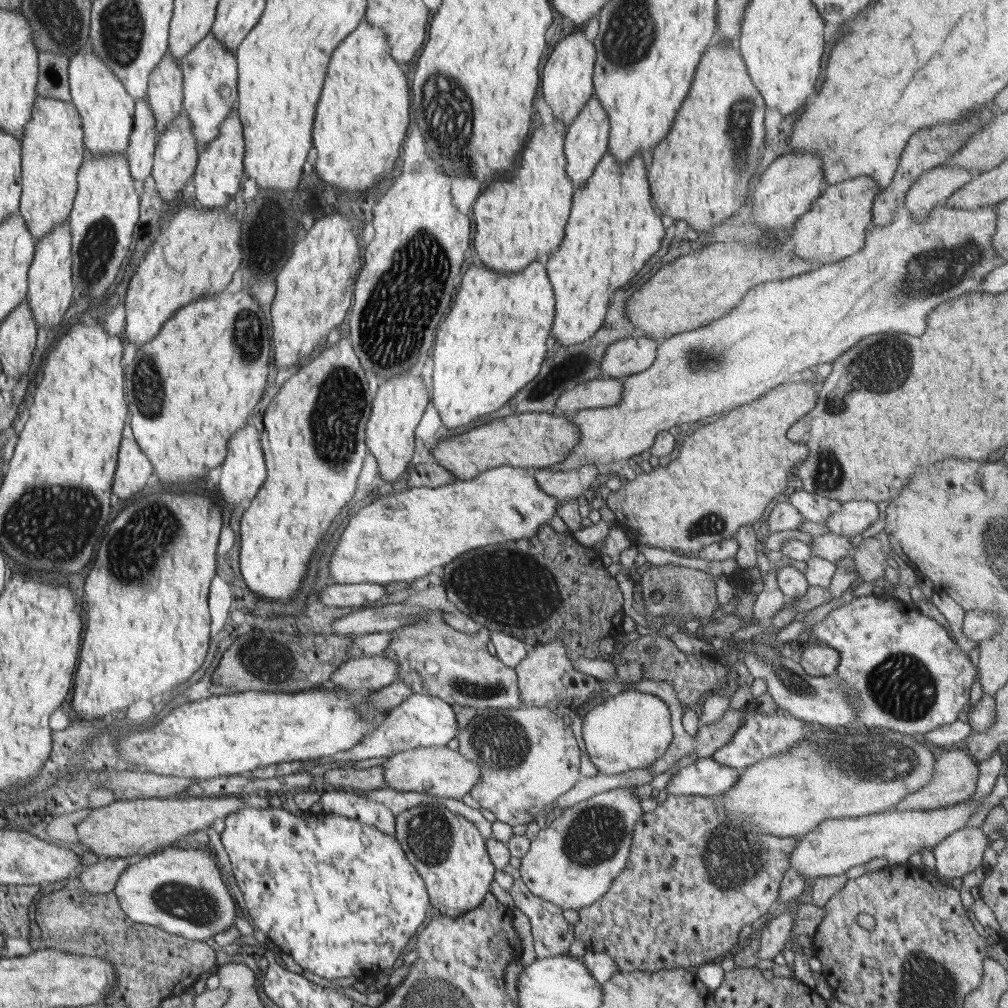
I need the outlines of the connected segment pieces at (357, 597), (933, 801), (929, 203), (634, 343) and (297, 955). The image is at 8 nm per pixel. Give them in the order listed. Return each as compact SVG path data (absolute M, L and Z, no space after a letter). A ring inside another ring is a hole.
M336 584L326 587L318 595L320 602L328 606L351 606L364 608L373 606L387 597L384 585L372 584Z
M945 750L940 758L935 759L934 774L928 784L909 794L894 806L893 810L907 811L912 809L930 810L952 806L969 800L976 792L979 765L965 750Z
M944 165L928 170L907 192L903 206L915 219L928 216L938 203L946 201L952 193L964 184L968 184L974 176L970 169Z
M641 335L613 342L601 360L603 378L623 379L646 370L657 355L660 340Z
M245 806L232 815L226 816L225 828L221 835L221 842L232 863L232 870L235 874L244 906L248 910L248 916L252 918L258 933L272 941L280 952L292 956L294 961L311 973L328 979L328 981L343 982L348 976L360 976L360 974L374 974L380 970L390 968L394 962L398 961L398 956L402 954L404 946L416 936L418 928L424 924L426 915L432 912L429 892L426 892L422 874L407 859L402 845L395 836L388 836L379 831L379 828L371 824L362 824L358 820L352 820L341 814L333 812L313 813L311 810L303 811L301 815L294 815L291 810L284 808L256 809Z

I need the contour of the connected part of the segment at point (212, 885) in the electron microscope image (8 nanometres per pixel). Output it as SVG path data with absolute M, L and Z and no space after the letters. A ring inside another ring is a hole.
M177 845L150 856L136 858L123 872L113 893L120 900L123 912L132 921L151 924L152 927L162 928L166 932L176 933L176 936L184 936L189 940L212 942L212 937L216 937L216 934L227 932L234 927L234 920L237 919L236 904L232 896L226 892L226 886L222 882L220 870L216 866L214 853L210 847L192 849Z

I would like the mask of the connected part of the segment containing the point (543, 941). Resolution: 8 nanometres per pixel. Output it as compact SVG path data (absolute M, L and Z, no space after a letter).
M516 880L509 893L513 896L515 907L519 908L530 919L536 957L544 959L555 955L568 954L570 945L575 941L575 923L566 920L565 909L536 896L525 884L522 884L522 880Z

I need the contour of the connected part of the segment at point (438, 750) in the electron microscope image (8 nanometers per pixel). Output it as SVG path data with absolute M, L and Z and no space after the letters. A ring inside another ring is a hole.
M420 746L386 757L390 759L381 765L384 767L385 781L388 787L400 792L426 792L441 798L462 800L480 783L483 776L479 764L447 746Z

